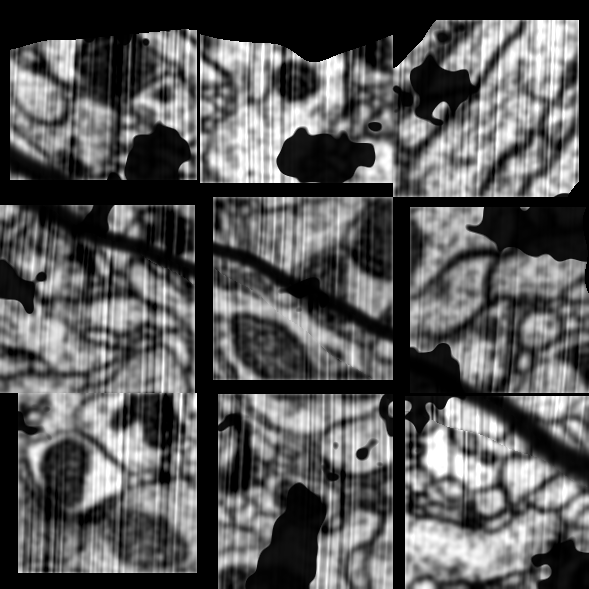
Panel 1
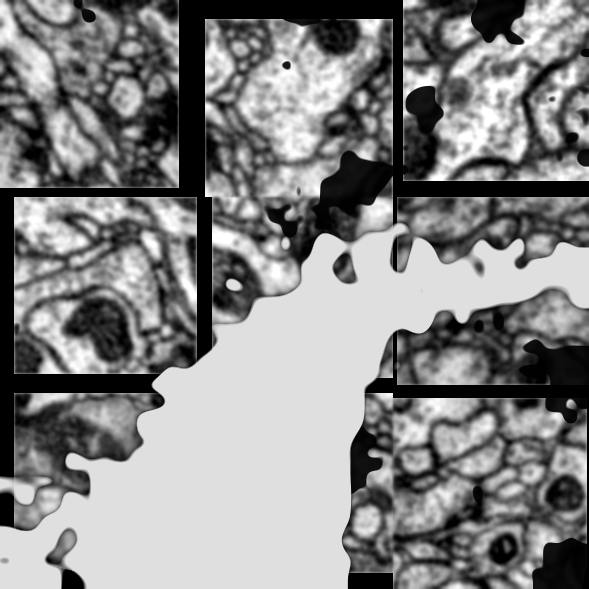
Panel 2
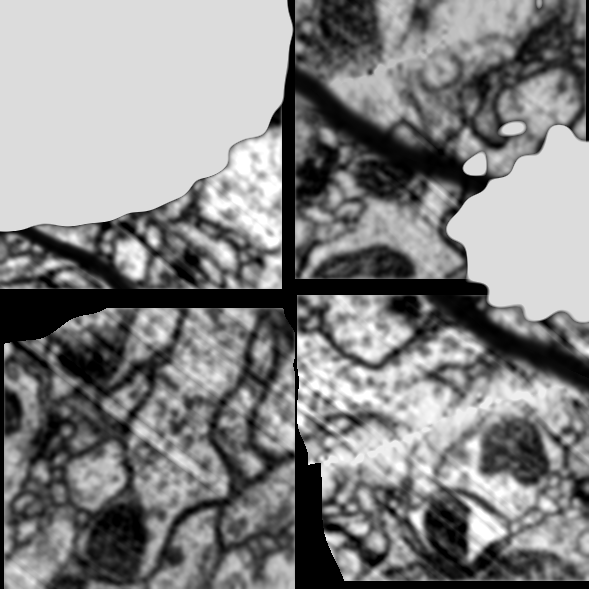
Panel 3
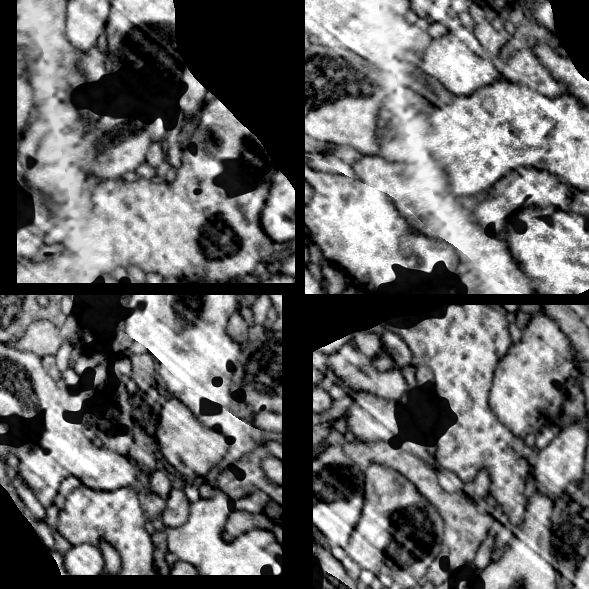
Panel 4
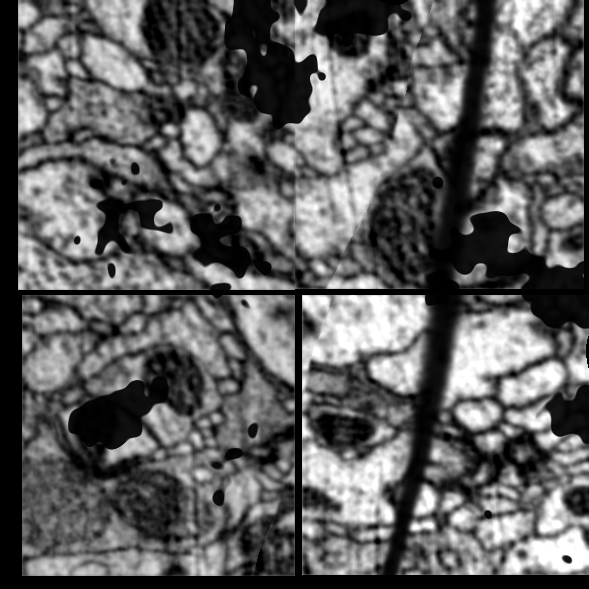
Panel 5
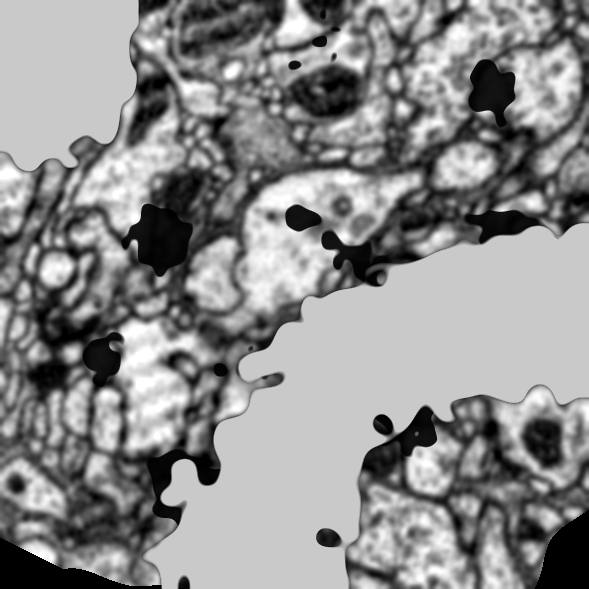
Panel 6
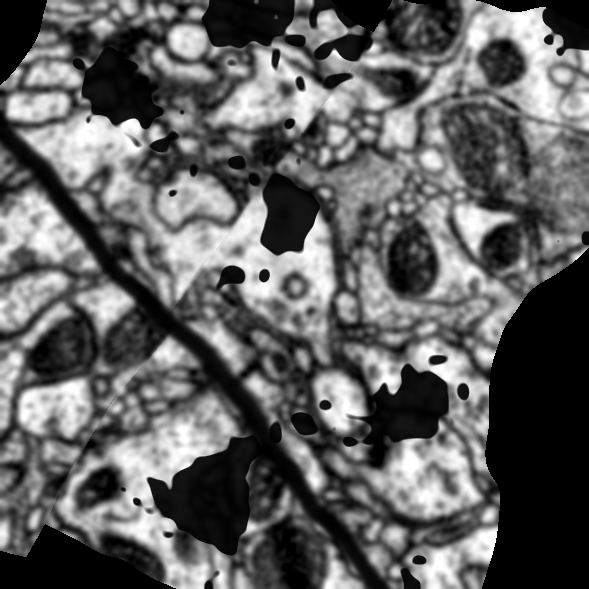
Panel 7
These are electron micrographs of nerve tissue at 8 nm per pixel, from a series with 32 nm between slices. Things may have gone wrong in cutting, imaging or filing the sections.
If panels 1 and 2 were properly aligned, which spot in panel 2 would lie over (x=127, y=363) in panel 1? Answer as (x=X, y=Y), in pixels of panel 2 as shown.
(x=104, y=253)

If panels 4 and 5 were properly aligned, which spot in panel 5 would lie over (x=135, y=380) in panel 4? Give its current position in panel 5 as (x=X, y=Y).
(x=324, y=390)

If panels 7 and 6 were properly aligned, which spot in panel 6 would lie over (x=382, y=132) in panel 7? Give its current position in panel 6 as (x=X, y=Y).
(x=200, y=115)

